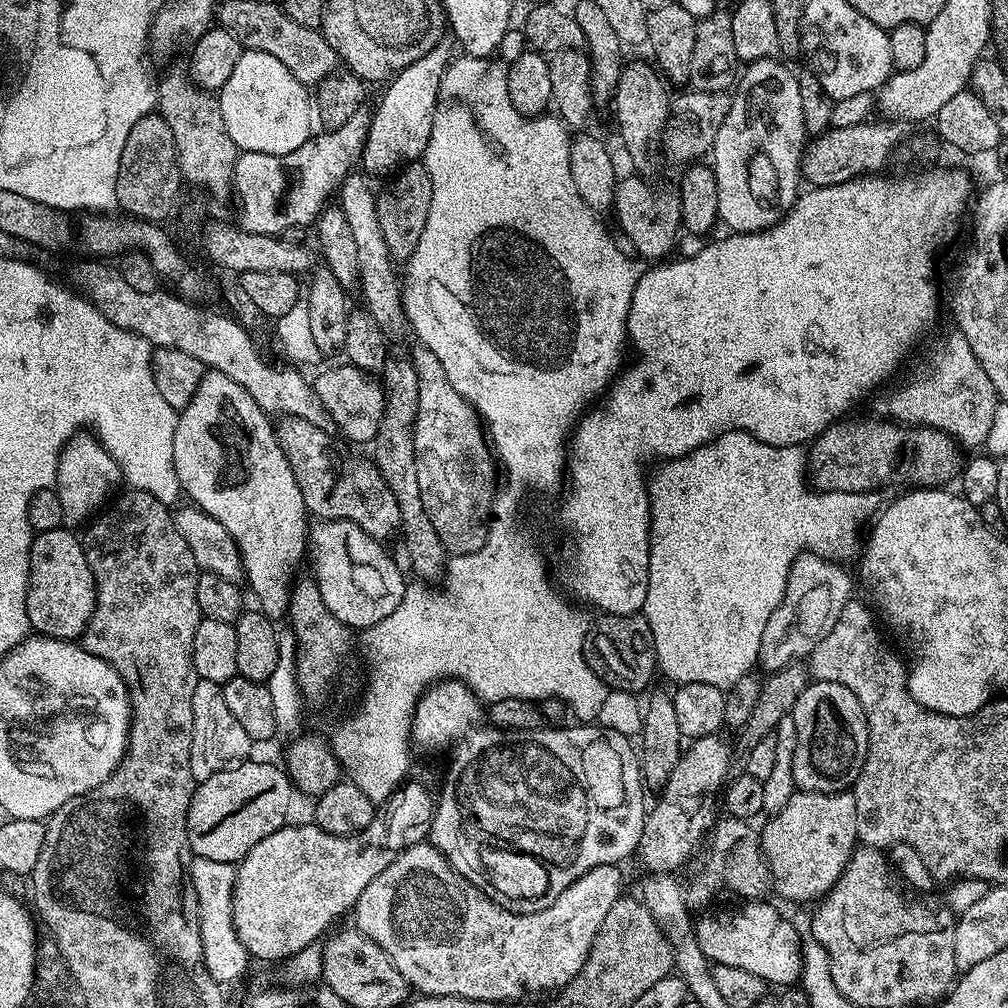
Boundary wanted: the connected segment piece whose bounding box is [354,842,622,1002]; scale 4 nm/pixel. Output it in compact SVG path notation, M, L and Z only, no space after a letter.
M431 843L415 844L400 852L392 862L376 878L374 882L370 882L370 886L366 886L366 890L362 890L362 894L358 898L354 909L355 927L365 932L367 936L374 941L377 946L392 960L394 965L409 985L417 993L426 996L437 996L438 994L454 994L462 998L474 998L475 1000L503 1000L511 1002L511 1000L524 1000L528 996L528 992L548 992L544 994L552 994L557 990L566 987L567 984L578 974L578 970L582 970L582 966L586 962L586 958L592 949L594 938L598 934L598 930L602 926L602 922L606 922L606 914L610 914L610 906L614 906L614 902L622 894L620 888L620 871L621 869L614 864L606 866L598 866L594 870L590 870L586 874L582 874L582 878L578 878L578 882L574 882L570 886L566 886L566 890L562 890L562 894L558 894L558 898L554 898L554 902L550 902L550 906L546 906L537 912L511 912L502 906L498 906L493 900L486 899L475 888L474 885L468 883L459 876L447 860L432 847Z

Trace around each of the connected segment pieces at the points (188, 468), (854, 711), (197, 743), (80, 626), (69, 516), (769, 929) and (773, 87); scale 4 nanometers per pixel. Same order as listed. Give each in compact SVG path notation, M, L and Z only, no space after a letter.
M205 371L202 382L194 394L192 401L182 409L179 409L176 417L176 433L174 434L174 470L178 474L180 491L186 497L189 496L191 503L200 508L210 518L214 518L224 527L229 540L236 545L240 567L242 569L243 579L248 579L248 588L256 595L255 607L263 612L269 620L280 622L288 615L288 593L292 590L294 577L297 575L296 563L300 560L300 555L305 555L306 541L310 536L310 516L302 502L302 490L298 490L298 482L294 482L294 470L290 470L290 462L282 450L282 446L276 440L273 421L270 416L259 408L250 396L237 382L228 378L226 374L216 371Z
M818 680L802 690L794 702L792 715L798 730L798 742L792 769L797 789L814 792L823 780L836 780L847 772L855 773L864 767L868 753L868 720L864 717L858 698L838 682Z
M197 679L194 686L194 724L192 726L192 745L190 746L190 774L199 782L218 774L224 768L231 768L233 764L249 759L252 741L242 730L242 726L230 714L226 707L226 700L221 685L209 680Z
M67 527L55 528L54 530L46 530L33 535L32 549L30 550L30 570L28 571L28 589L26 590L26 614L28 615L28 623L33 633L49 636L55 640L71 640L79 641L83 637L84 631L88 628L90 618L94 614L94 606L96 605L96 583L94 582L94 574L90 570L90 562L84 553L84 545L79 535L75 536L75 531L69 530Z
M77 434L73 436L60 455L54 485L54 490L62 502L65 525L76 526L72 524L80 523L83 525L89 517L99 513L109 503L110 497L117 491L115 488L121 487L121 484L122 477L118 462L110 458L110 454L101 446L95 435Z
M751 901L734 912L708 914L697 921L697 942L713 963L748 970L770 984L795 985L803 975L803 951L795 926L765 901Z
M769 58L766 60L754 60L747 65L744 77L739 77L738 87L732 96L732 106L730 114L726 114L726 122L718 126L718 134L712 143L710 153L710 167L717 182L717 214L719 223L725 224L725 229L737 232L763 232L766 228L773 228L778 221L792 208L792 203L796 201L798 193L802 188L802 161L804 159L804 149L806 147L806 133L804 130L804 107L802 106L802 94L799 92L799 82L797 77L784 64L779 64L779 59Z

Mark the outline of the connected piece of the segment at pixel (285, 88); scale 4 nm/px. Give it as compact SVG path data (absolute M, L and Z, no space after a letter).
M241 51L230 78L218 89L226 134L240 152L283 158L310 139L305 85L278 58L261 52Z

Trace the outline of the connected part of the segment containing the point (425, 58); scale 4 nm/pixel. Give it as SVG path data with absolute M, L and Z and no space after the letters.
M445 33L432 50L427 51L417 62L395 73L387 83L388 88L375 112L373 110L371 113L366 142L360 155L360 163L367 175L389 175L390 168L417 161L423 155L432 129L432 113L439 99L440 80L445 69L455 59L457 46L454 35Z

